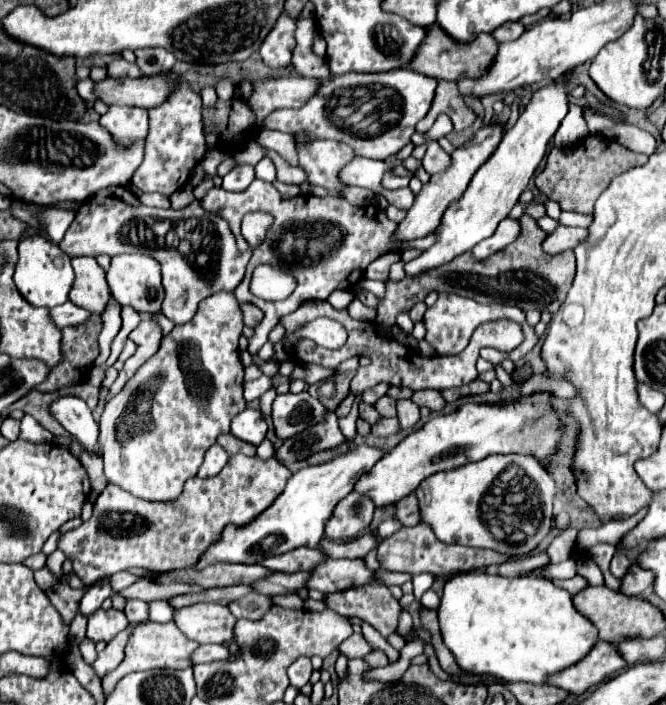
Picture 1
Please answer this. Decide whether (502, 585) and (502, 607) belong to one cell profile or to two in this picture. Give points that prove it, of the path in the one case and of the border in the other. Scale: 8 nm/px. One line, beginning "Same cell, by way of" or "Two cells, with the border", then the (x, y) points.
Same cell, by way of (501, 596)

